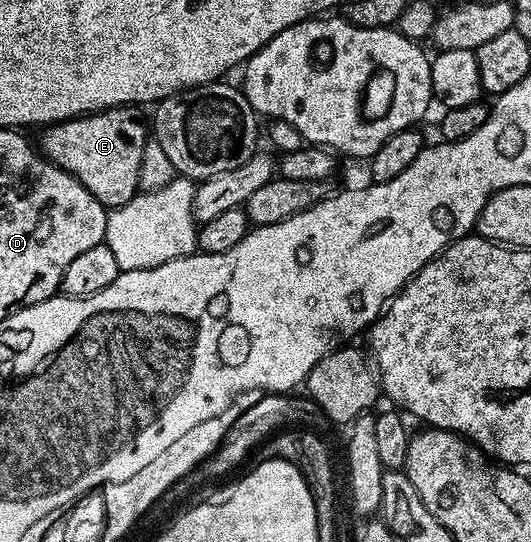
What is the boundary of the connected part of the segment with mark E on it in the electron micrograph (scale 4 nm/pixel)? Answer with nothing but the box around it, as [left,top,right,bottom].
[40,107,151,205]

